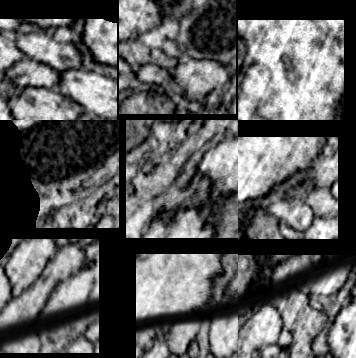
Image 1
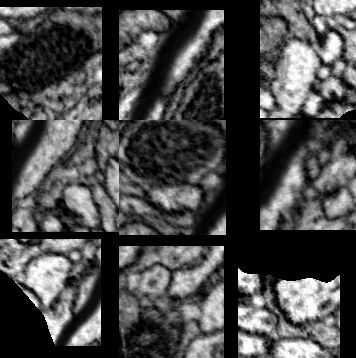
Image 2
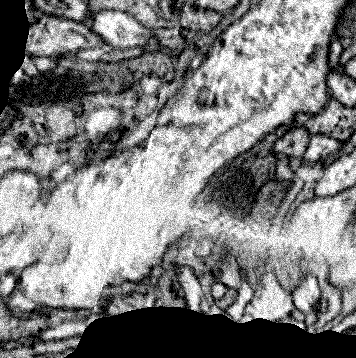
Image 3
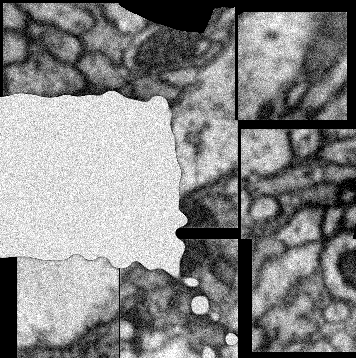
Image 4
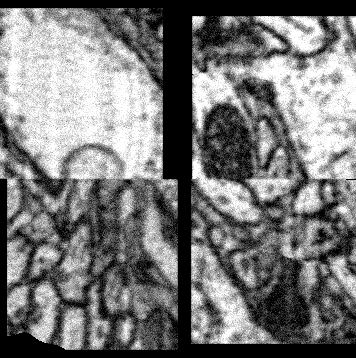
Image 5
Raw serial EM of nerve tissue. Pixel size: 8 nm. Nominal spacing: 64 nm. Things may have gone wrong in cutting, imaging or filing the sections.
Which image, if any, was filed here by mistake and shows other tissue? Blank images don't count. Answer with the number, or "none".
none

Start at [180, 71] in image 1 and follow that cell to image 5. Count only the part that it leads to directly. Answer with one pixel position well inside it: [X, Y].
[266, 141]

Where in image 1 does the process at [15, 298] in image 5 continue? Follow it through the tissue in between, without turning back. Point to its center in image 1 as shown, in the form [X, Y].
[0, 53]

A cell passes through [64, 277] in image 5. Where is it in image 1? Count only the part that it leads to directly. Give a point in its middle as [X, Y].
[41, 110]

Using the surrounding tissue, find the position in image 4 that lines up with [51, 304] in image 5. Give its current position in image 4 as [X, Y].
[12, 54]

